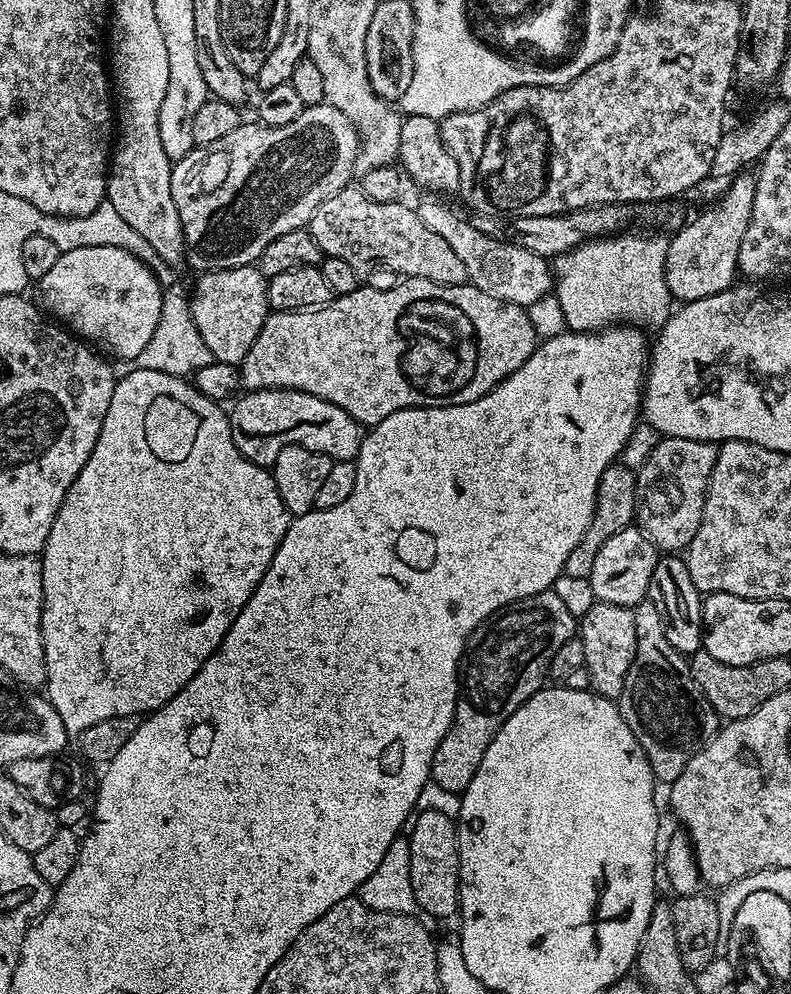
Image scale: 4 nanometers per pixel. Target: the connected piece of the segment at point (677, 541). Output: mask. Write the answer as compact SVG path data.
M673 436L660 438L657 441L657 444L652 448L652 453L645 455L642 463L645 466L656 466L660 474L666 472L666 470L662 470L662 466L672 466L674 468L672 470L674 472L674 494L662 482L660 482L660 486L656 486L656 484L648 486L646 504L636 504L636 518L646 518L648 520L648 529L643 533L649 542L655 544L657 549L663 550L665 553L676 554L681 550L687 549L688 543L692 541L694 534L698 530L698 526L702 522L704 495L708 492L708 480L712 476L712 467L716 461L718 448L712 442L687 440L686 438L674 438Z

